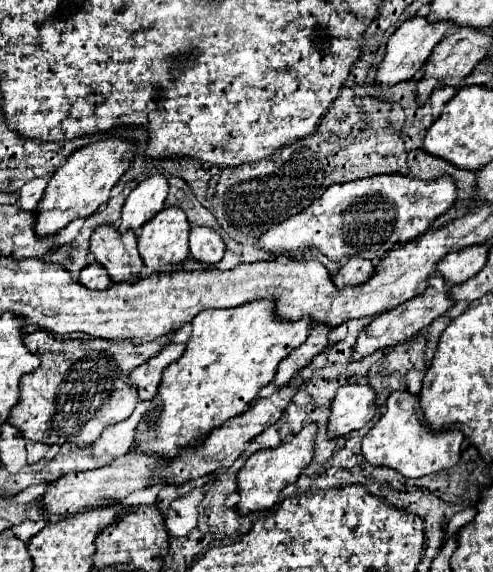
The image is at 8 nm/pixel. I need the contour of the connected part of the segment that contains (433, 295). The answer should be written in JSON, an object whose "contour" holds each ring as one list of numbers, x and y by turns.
{"contour":[[436,274,436,278,432,278,430,282,434,282,434,286,430,284,428,290,420,296,416,296,416,300,408,300,408,304,400,304,400,308,392,308,388,312,382,312,380,316,372,318,372,322,360,332,358,336,358,342,354,346,354,354,352,358,362,358,362,356,368,356,380,348,388,348,388,346,396,346,398,342,404,342,404,340,410,340,412,336,416,336,422,328,430,326,436,318,440,318,446,310,450,310,454,306,454,300,450,298,450,292,448,292,448,286,446,286,446,280]]}

